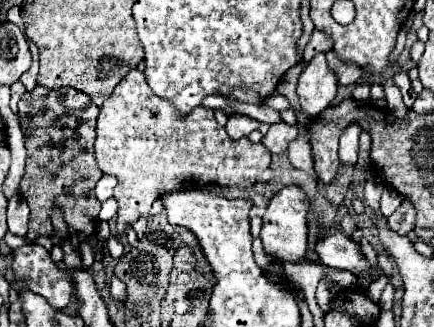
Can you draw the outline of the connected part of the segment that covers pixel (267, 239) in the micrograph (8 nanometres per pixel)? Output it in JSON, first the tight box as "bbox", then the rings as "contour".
{"bbox":[260,185,310,261],"contour":[[[298,185],[282,187],[270,199],[264,215],[264,227],[260,239],[264,243],[266,253],[274,255],[278,261],[300,261],[308,249],[308,211],[310,211],[308,197]]]}

